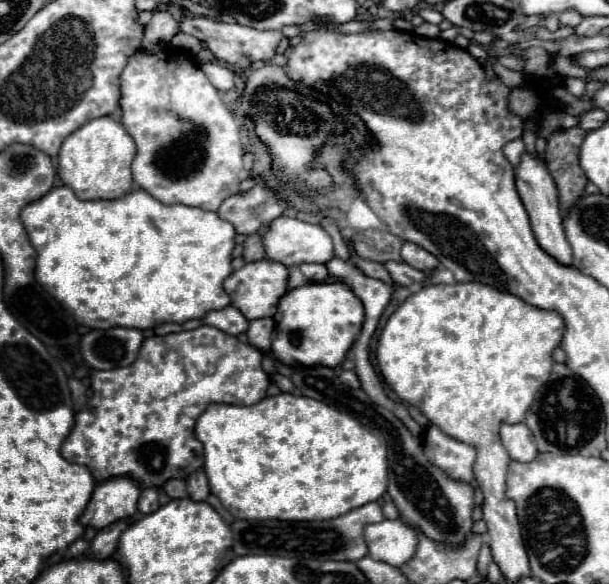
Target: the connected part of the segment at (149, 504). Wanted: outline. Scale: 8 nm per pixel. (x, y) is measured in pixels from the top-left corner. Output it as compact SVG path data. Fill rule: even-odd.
M142 491L140 501L138 501L138 511L140 515L150 515L158 509L158 491Z

